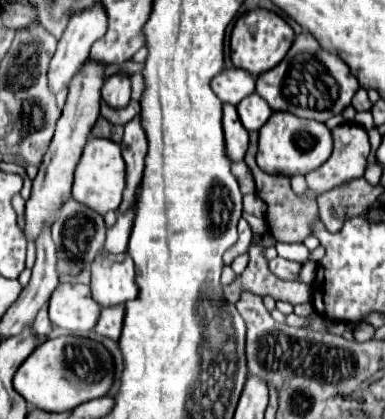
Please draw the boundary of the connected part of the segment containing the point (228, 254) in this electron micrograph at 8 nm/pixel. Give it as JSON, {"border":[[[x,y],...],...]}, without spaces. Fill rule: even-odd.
{"border":[[[241,219],[241,221],[239,221],[239,239],[237,239],[237,243],[235,243],[231,249],[225,251],[223,263],[225,263],[225,265],[231,265],[231,261],[233,261],[237,255],[245,253],[245,251],[249,249],[249,245],[251,245],[251,237],[253,237],[253,235],[251,235],[249,223],[247,223],[245,219]]]}

